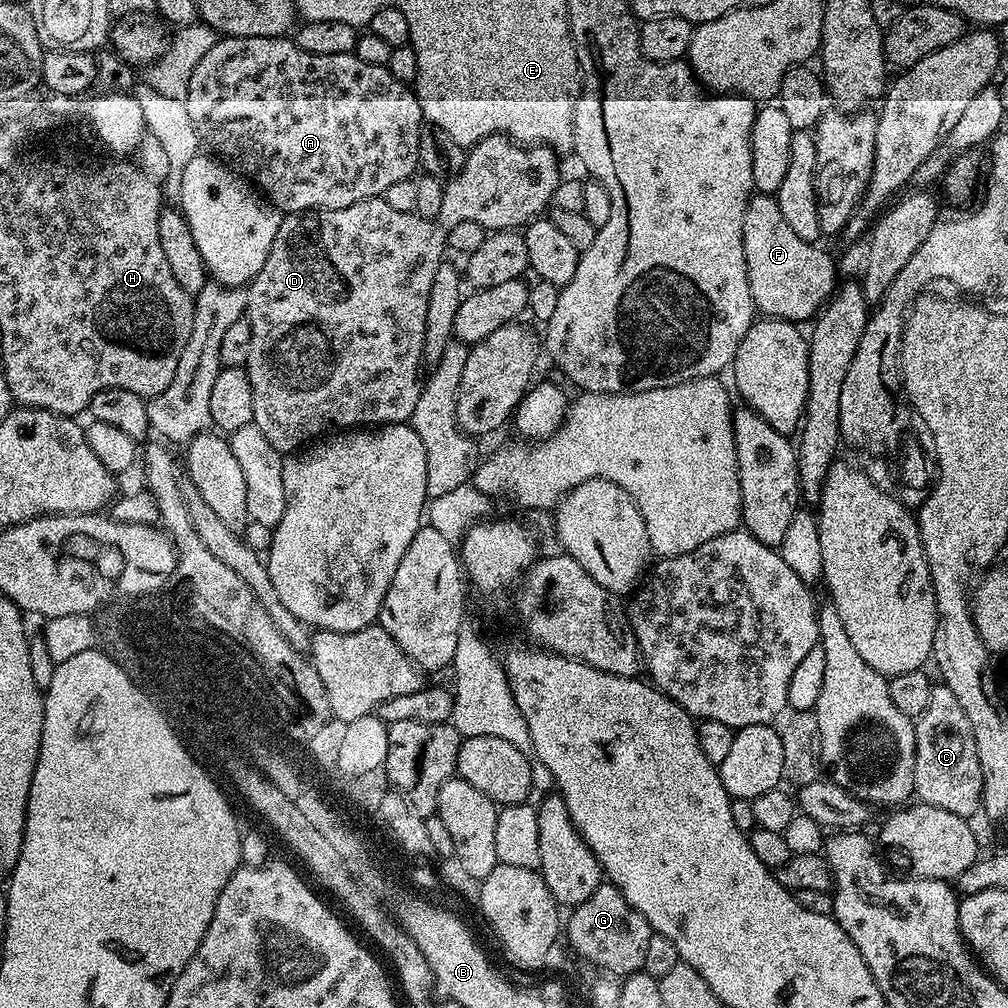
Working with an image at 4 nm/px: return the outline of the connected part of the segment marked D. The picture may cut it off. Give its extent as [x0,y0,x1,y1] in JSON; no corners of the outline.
[246,134,562,454]

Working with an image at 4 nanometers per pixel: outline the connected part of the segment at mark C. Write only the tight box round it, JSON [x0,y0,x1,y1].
[914,682,984,818]

